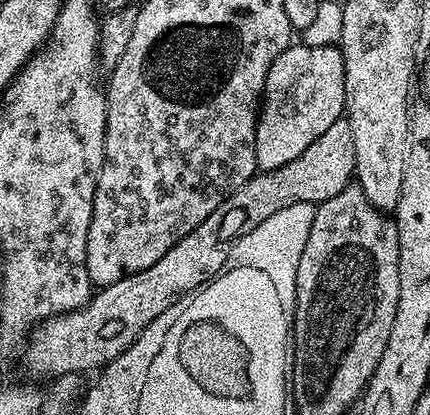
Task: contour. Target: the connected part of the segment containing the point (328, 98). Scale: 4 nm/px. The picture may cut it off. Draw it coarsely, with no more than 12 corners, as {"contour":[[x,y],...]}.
{"contour":[[291,45],[267,73],[255,161],[274,171],[345,115],[340,46]]}

